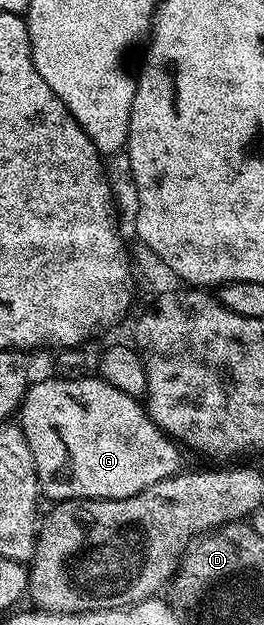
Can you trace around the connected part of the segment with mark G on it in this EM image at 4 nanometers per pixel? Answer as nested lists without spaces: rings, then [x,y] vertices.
[[[97,376],[52,377],[45,378],[42,382],[34,381],[26,390],[19,407],[19,425],[31,448],[37,484],[44,497],[46,494],[52,500],[130,498],[143,492],[160,478],[172,478],[182,469],[182,451],[168,435],[161,433],[161,429],[152,422],[148,410],[138,399],[119,392],[119,388],[101,381]]]

